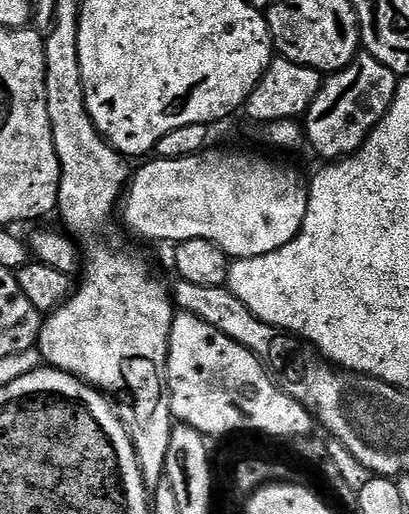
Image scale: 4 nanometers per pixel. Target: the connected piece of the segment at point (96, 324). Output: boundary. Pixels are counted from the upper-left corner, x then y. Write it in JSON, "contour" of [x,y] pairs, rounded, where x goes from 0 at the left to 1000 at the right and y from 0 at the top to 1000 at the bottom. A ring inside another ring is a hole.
{"contour":[[[225,473],[215,481],[215,506],[208,512],[203,506],[191,535],[191,556],[98,632],[93,681],[100,700],[115,712],[186,732],[264,770],[303,833],[313,837],[347,912],[352,946],[364,951],[403,938],[406,881],[416,874],[416,842],[425,829],[411,786],[411,665],[423,619],[425,591],[413,560],[399,558],[372,537],[369,523],[337,498],[313,498],[308,490],[262,481],[254,473]]]}

